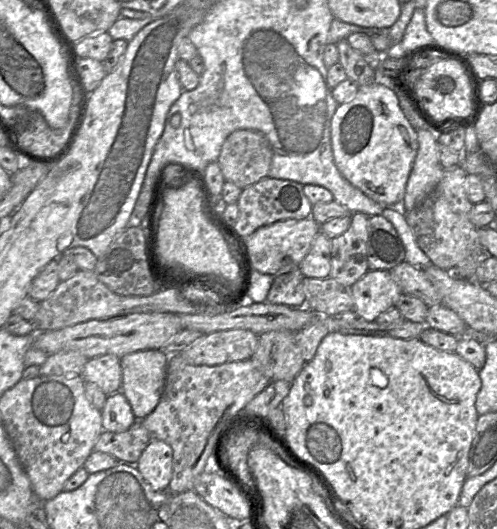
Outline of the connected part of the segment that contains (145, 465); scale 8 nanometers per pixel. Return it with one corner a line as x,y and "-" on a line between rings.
151,440
137,462
138,470
154,491
168,490
173,475
173,450
161,440

